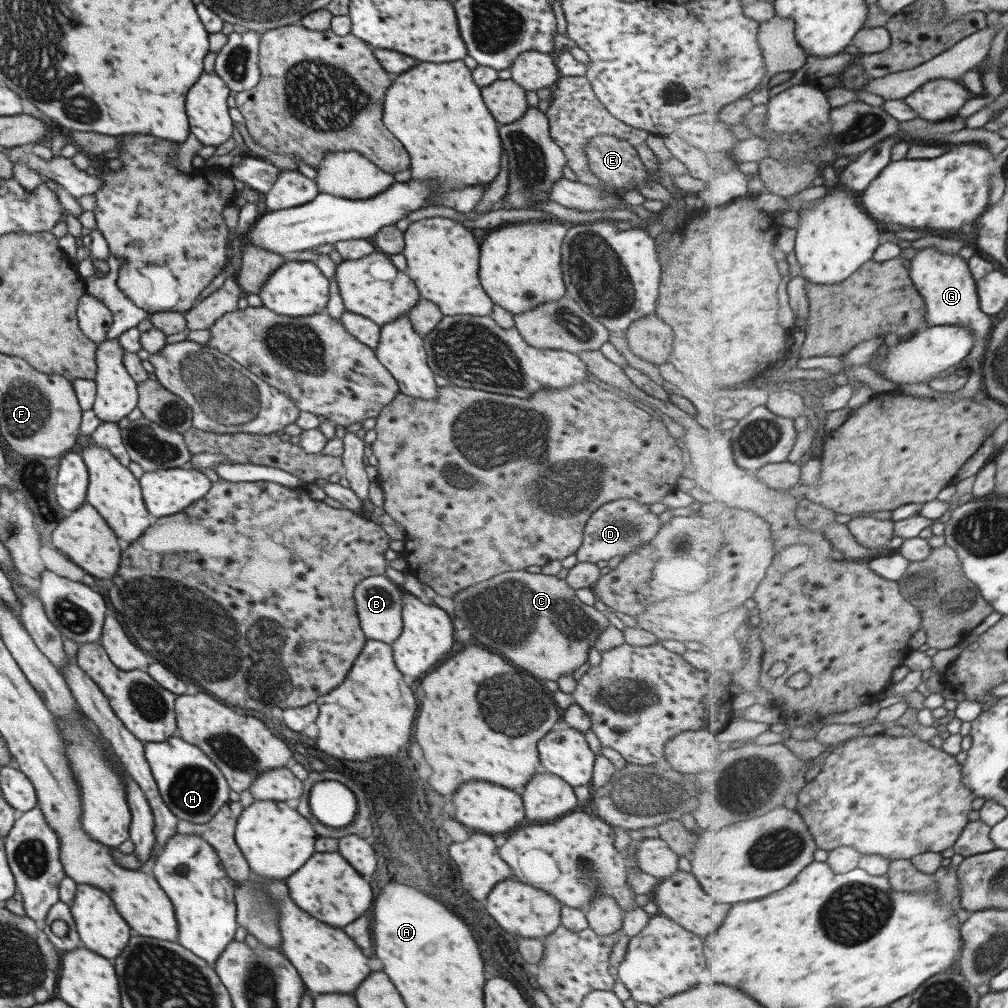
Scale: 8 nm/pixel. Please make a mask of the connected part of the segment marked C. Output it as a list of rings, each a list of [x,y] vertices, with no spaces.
[[[525,570],[507,571],[473,587],[467,587],[453,596],[451,617],[455,618],[457,626],[465,625],[469,628],[473,640],[487,646],[493,654],[499,654],[501,650],[505,658],[509,658],[509,662],[526,670],[541,682],[556,681],[561,674],[572,673],[586,661],[587,652],[596,636],[610,625],[603,612],[583,604],[578,597],[578,592],[555,576]]]

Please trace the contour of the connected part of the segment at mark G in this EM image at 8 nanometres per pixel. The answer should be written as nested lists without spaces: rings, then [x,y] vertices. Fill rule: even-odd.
[[[935,247],[917,250],[910,261],[910,275],[918,291],[926,300],[927,326],[963,326],[978,340],[993,332],[991,316],[982,309],[978,285],[969,262],[957,254],[946,254]]]

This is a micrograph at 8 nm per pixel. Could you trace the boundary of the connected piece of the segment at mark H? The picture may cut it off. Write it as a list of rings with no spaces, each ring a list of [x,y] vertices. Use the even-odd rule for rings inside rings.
[[[181,737],[144,743],[144,759],[150,768],[162,801],[178,820],[195,824],[207,822],[228,801],[230,788],[215,763],[198,747]]]

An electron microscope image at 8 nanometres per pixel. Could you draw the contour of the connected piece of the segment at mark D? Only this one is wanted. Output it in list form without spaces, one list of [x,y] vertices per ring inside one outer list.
[[[625,497],[606,502],[595,509],[586,520],[582,531],[581,545],[574,555],[580,563],[607,561],[613,556],[624,557],[633,552],[635,548],[646,545],[653,539],[660,526],[657,515],[651,514],[647,503]]]

